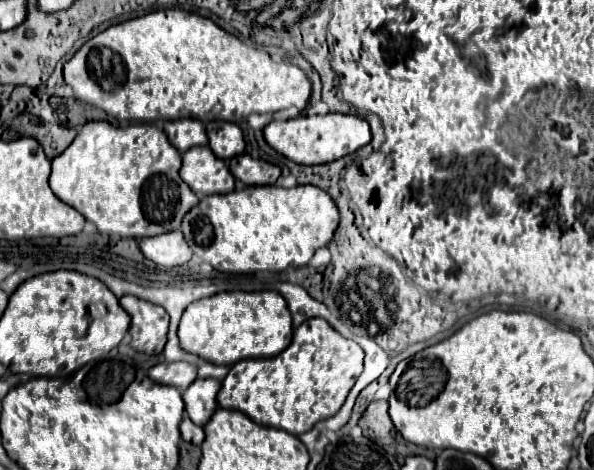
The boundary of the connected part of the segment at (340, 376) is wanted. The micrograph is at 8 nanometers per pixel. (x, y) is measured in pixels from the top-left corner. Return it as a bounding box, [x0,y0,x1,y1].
[217,319,363,435]

